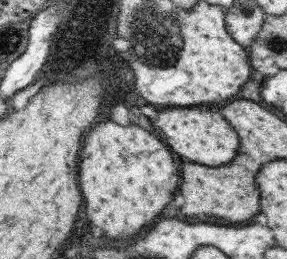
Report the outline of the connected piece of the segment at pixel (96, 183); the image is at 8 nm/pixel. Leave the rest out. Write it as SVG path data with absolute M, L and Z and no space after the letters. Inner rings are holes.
M102 121L96 123L86 135L84 145L80 151L80 189L86 201L86 217L88 223L94 225L100 234L106 235L112 241L128 243L130 235L140 235L140 230L145 231L162 215L162 210L176 195L180 175L174 165L172 153L166 149L162 141L158 141L152 133L138 125L122 127L114 121Z

